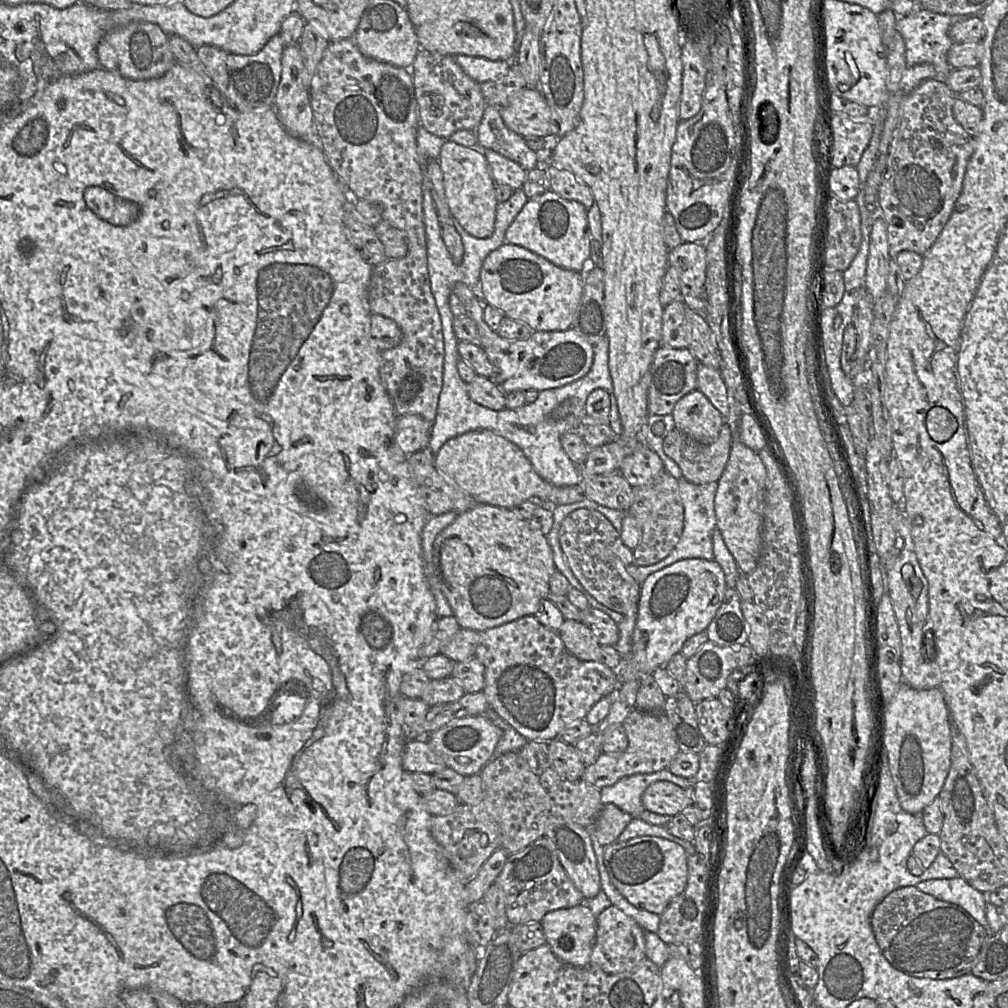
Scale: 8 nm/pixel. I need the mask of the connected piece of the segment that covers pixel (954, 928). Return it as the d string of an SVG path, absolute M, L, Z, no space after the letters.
M916 886L898 888L874 909L871 927L882 954L897 970L918 978L952 979L972 971L989 936L960 906L936 899Z

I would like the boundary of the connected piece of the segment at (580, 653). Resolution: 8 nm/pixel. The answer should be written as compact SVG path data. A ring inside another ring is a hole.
M565 619L557 632L566 649L576 658L599 661L600 645L582 622Z

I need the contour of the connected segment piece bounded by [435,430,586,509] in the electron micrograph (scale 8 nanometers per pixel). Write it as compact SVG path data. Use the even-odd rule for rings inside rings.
M489 430L470 431L446 441L435 456L438 471L477 503L513 509L526 500L555 507L585 499L583 483L555 486L543 480L514 443Z

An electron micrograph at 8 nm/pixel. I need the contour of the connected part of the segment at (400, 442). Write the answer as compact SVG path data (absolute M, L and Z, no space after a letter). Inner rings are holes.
M416 414L398 416L395 432L398 447L407 456L426 448L432 425Z

